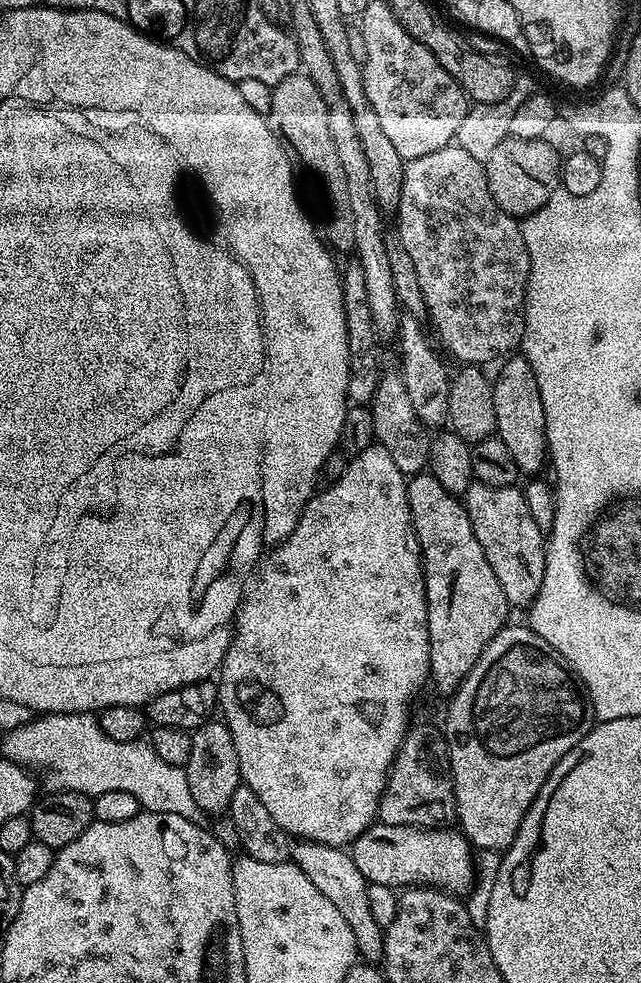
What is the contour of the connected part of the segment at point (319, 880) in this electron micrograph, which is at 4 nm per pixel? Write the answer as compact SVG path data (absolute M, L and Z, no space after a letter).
M313 840L295 841L291 845L291 863L296 864L334 902L334 906L346 918L346 926L354 930L354 942L357 953L365 961L380 962L384 958L384 929L374 922L374 914L370 914L370 900L368 898L368 879L354 866L351 851L344 848L326 846L325 843L315 843Z

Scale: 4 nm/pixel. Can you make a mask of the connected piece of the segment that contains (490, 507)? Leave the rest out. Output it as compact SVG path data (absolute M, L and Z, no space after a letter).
M473 482L462 495L462 503L474 526L474 538L482 545L486 562L502 586L513 609L527 609L538 594L546 570L546 532L534 522L519 487L490 486Z

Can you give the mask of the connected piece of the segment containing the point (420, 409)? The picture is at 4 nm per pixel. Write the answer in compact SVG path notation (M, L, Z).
M407 314L401 315L400 324L394 333L396 344L400 347L400 365L398 371L406 391L410 394L411 405L414 406L418 418L429 430L440 430L448 424L450 410L450 386L452 376L446 365L436 354L437 349L428 342L421 321Z

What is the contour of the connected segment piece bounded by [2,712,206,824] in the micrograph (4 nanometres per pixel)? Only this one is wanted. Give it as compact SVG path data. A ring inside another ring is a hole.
M53 712L37 715L30 722L10 730L3 737L3 759L12 760L21 768L27 768L33 773L41 774L42 784L48 792L80 792L84 796L95 797L109 793L110 790L126 790L134 794L141 809L162 814L182 814L195 824L204 824L206 814L194 802L190 794L190 782L187 771L178 766L170 766L170 762L162 762L158 754L154 754L151 743L135 740L134 742L118 742L107 736L102 730L99 719L90 712Z

